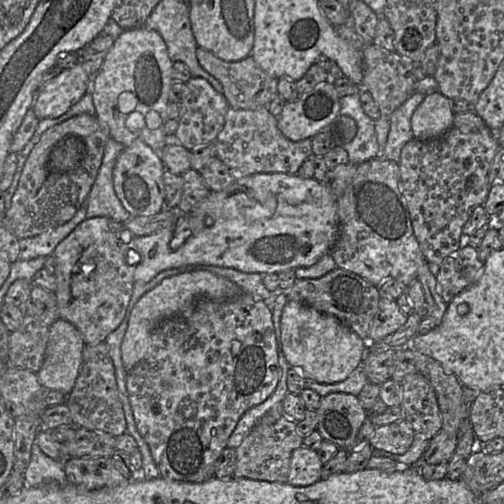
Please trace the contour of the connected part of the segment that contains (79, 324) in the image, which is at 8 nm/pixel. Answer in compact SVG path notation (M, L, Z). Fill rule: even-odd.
M107 217L86 218L54 250L57 261L55 295L59 309L59 317L72 323L80 332L86 345L103 342L122 322L132 296L135 280L133 272L135 267L126 263L125 255L128 243L135 236L123 223L113 221ZM84 263L96 265L96 270L90 277L85 277L82 272Z

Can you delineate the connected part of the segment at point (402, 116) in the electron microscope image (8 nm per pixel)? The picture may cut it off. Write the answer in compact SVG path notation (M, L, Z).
M414 92L389 116L390 129L382 157L399 164L403 146L414 138L411 129L412 115L425 96Z

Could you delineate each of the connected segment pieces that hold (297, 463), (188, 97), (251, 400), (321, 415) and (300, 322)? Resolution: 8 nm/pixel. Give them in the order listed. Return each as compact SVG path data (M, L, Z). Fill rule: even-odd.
M301 446L292 452L288 483L293 486L309 486L321 478L323 463L315 450Z
M191 77L186 83L184 96L181 99L181 118L175 132L178 144L191 151L197 146L215 142L225 124L229 105L222 93L216 91L204 78Z
M249 294L224 301L200 299L186 314L161 322L152 333L145 358L126 376L137 430L147 442L161 477L189 483L215 477L217 460L239 419L274 392L280 374L272 311Z
M341 392L322 397L316 414L316 430L322 438L349 452L361 426L368 419L368 411L362 407L359 398Z
M288 300L282 311L280 331L282 351L290 367L297 368L306 379L318 383L332 384L345 380L363 362L367 353L367 340L361 339L335 316L322 313L303 302Z

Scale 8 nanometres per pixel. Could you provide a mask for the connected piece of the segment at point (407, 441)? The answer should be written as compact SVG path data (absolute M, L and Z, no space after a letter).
M402 419L386 425L376 427L369 439L369 444L375 450L402 455L411 447L415 431L411 424Z

